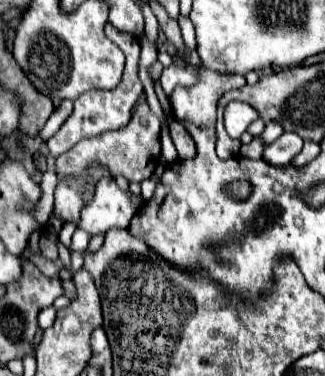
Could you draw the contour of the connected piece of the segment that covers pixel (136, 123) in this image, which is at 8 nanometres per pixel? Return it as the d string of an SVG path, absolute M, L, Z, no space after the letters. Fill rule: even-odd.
M141 102L135 106L131 122L127 126L123 126L121 130L111 130L109 134L101 134L99 138L83 140L77 146L73 146L73 150L61 154L55 162L57 178L61 180L63 177L79 178L87 175L86 166L98 162L109 170L109 178L113 178L113 180L117 176L123 176L129 182L147 180L153 176L153 170L159 164L159 152L161 152L159 130L161 130L159 118L155 114L151 114L147 102Z

